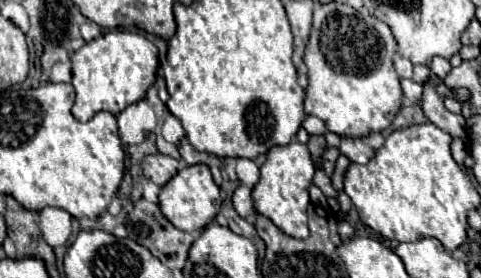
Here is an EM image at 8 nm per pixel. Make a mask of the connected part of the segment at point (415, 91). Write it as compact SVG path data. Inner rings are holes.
M403 78L401 84L405 90L405 97L414 104L419 104L422 96L422 84L416 84L411 78Z

